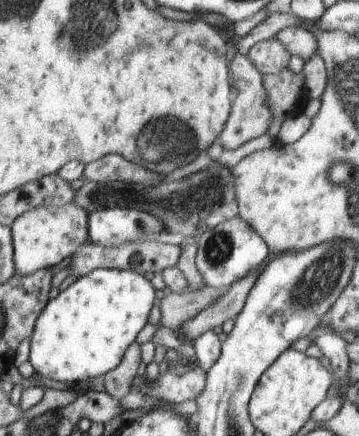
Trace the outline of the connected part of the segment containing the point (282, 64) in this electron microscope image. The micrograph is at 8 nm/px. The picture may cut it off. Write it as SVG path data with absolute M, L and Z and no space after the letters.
M274 37L256 43L246 56L255 64L261 75L277 75L288 68L292 55L282 42Z

